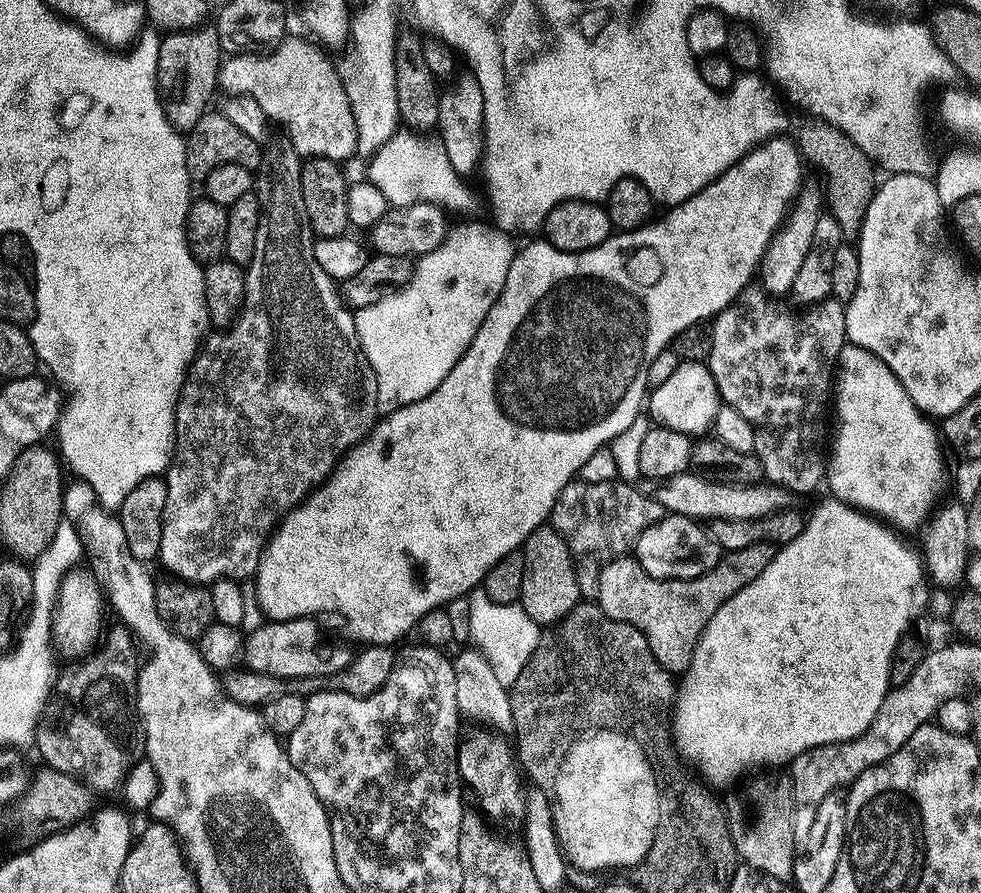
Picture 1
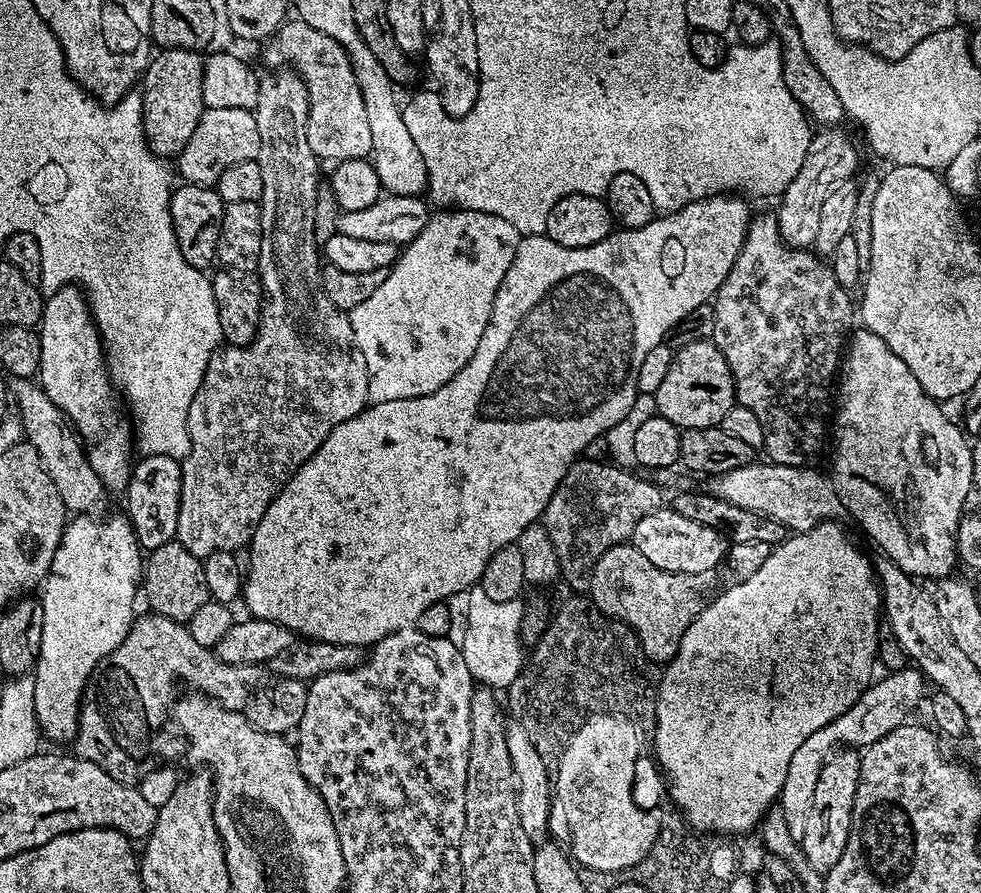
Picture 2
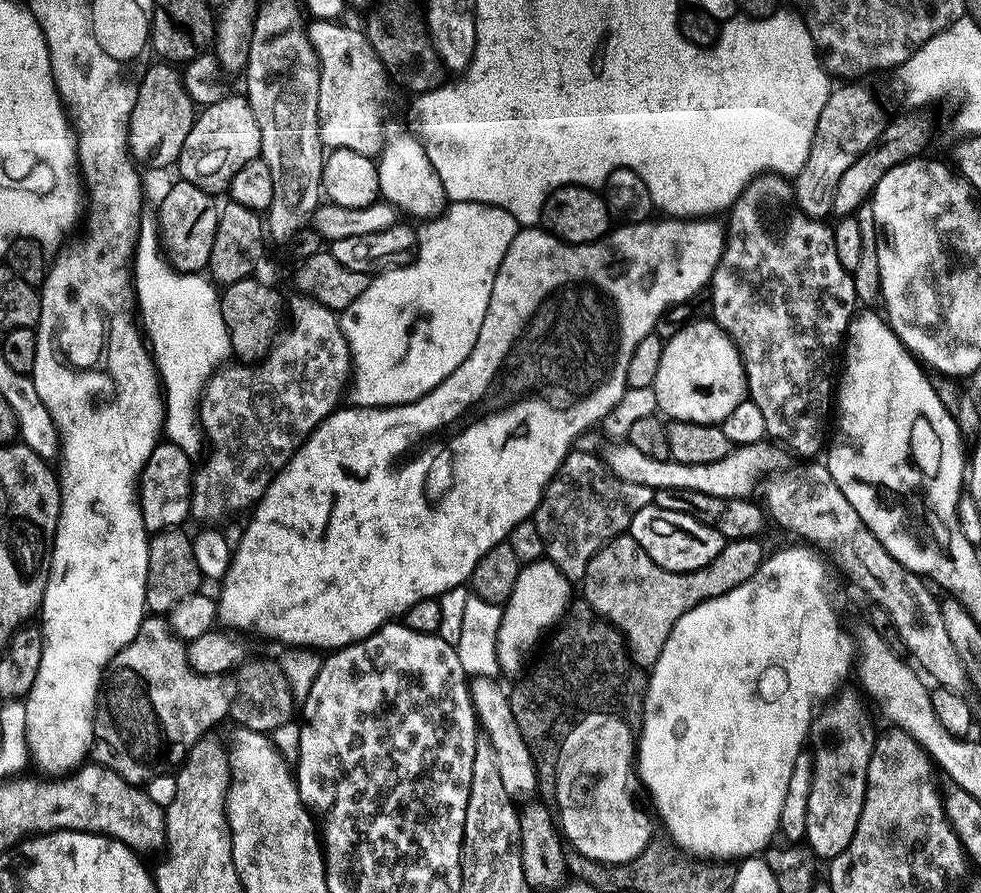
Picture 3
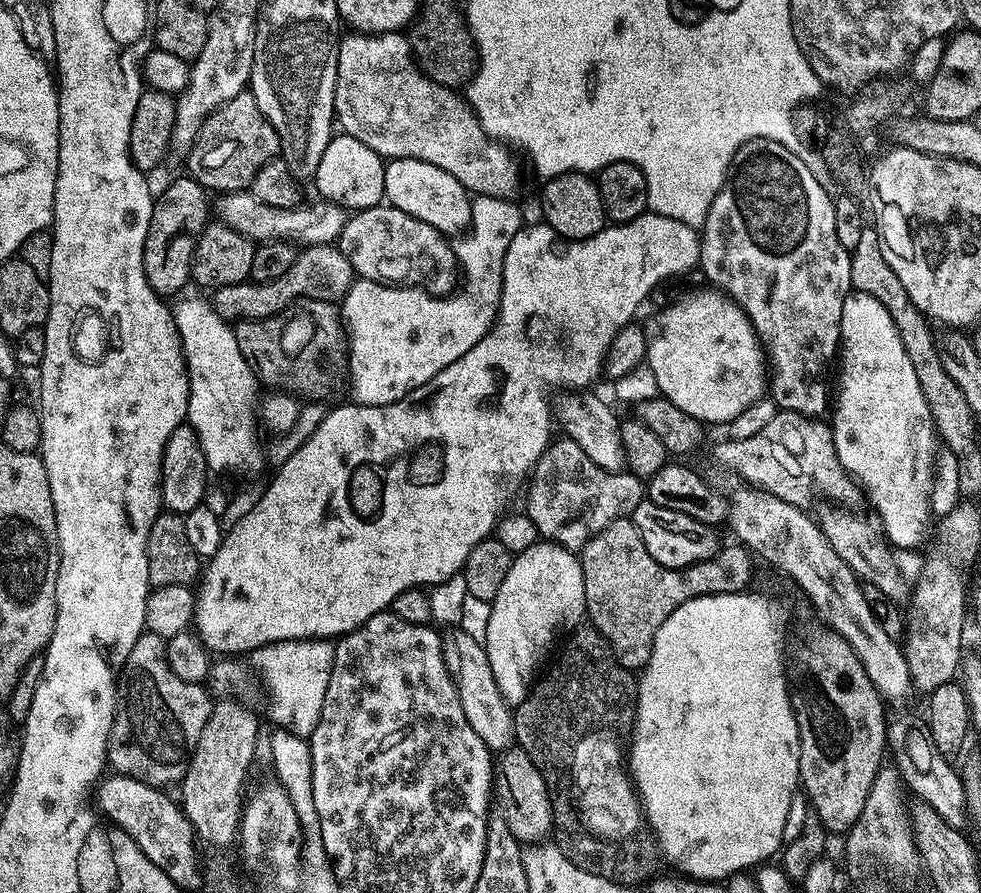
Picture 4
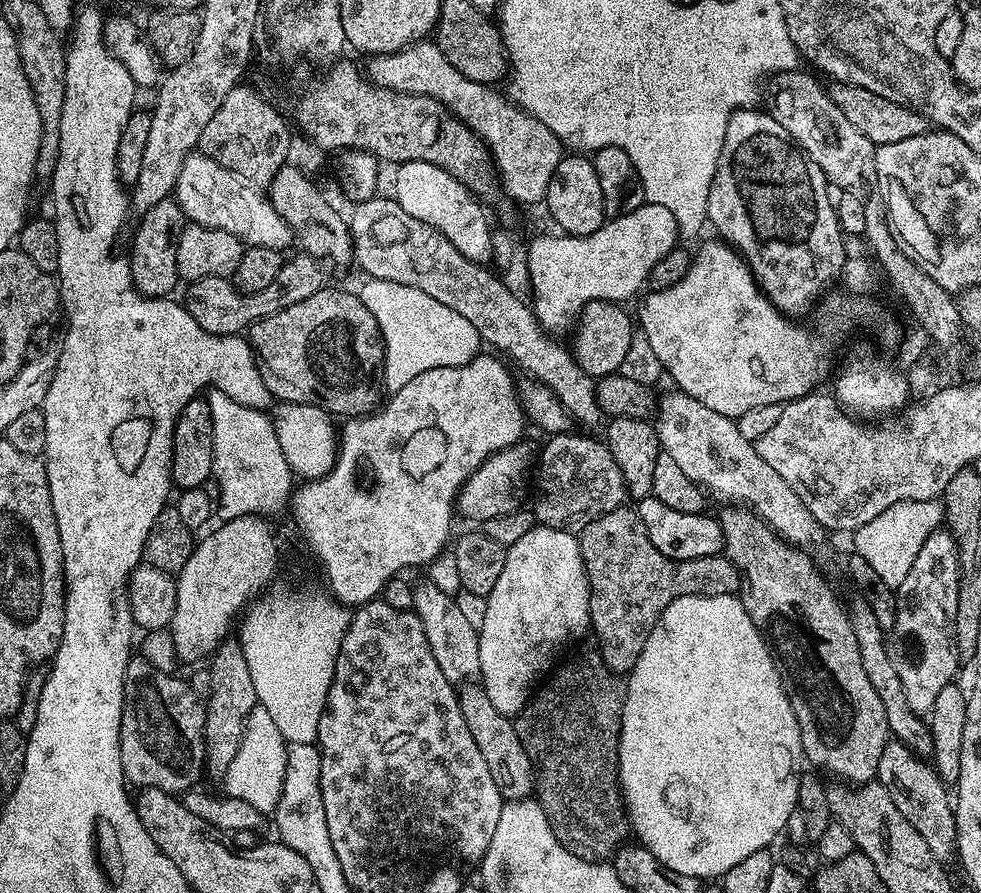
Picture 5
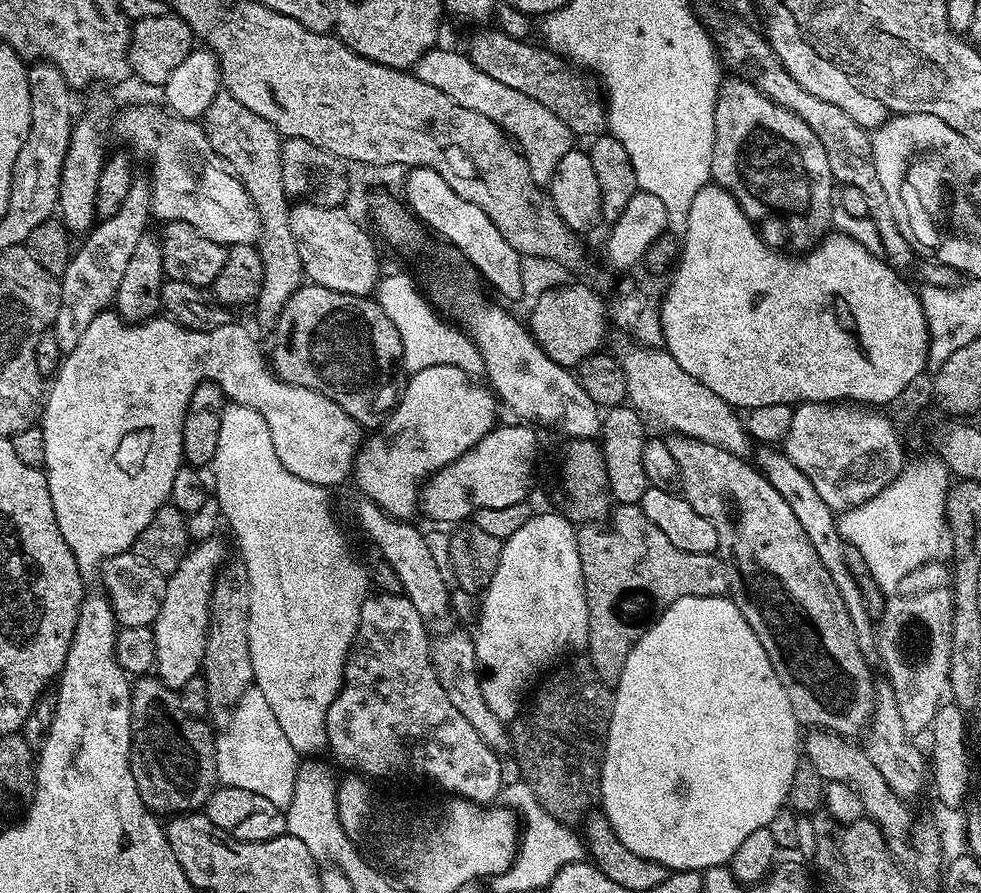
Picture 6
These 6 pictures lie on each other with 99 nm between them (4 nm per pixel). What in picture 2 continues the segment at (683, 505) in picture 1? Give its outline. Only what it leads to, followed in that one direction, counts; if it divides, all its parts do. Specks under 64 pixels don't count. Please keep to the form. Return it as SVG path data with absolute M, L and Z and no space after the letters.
M753 462L745 468L723 472L715 481L715 495L720 496L726 502L734 502L734 506L742 506L742 510L754 510L754 514L762 514L766 518L774 518L789 533L809 532L812 527L821 522L832 522L836 515L842 512L840 493L834 487L831 479L820 472L815 472L815 467L799 468L798 466L782 466L771 462Z

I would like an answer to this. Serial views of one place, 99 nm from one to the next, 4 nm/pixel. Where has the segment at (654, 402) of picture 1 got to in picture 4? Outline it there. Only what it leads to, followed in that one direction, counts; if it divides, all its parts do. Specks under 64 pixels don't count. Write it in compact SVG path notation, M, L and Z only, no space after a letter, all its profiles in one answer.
M704 286L701 292L692 292L688 300L680 300L677 304L672 304L660 316L660 325L656 328L656 337L654 335L647 341L646 366L654 372L654 378L657 379L659 395L665 396L678 410L686 410L695 420L708 424L727 425L728 421L738 418L746 406L754 402L765 399L766 396L766 353L760 346L760 339L756 336L756 331L752 328L752 323L748 321L748 315L737 306L733 300L728 299L725 293L712 286Z

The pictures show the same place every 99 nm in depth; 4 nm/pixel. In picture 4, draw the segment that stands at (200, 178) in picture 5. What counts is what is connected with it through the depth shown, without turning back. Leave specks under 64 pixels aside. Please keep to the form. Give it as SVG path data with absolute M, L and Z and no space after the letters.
M228 190L220 201L215 201L214 212L219 223L230 225L235 232L249 236L254 242L285 240L297 246L309 244L336 244L346 226L349 213L329 200L317 199L317 204L297 203L295 208L279 208L263 204L248 190Z

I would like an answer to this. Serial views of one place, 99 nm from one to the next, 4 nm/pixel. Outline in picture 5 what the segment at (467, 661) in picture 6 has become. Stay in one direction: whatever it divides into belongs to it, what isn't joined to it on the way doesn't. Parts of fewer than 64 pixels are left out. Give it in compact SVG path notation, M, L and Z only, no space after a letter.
M465 683L458 695L462 718L466 718L466 726L470 726L470 734L490 769L494 786L498 786L500 795L505 801L531 797L534 792L532 763L526 754L526 746L522 746L522 738L518 738L513 717L503 716L495 706L490 706L490 698L486 698L486 690L479 683Z

